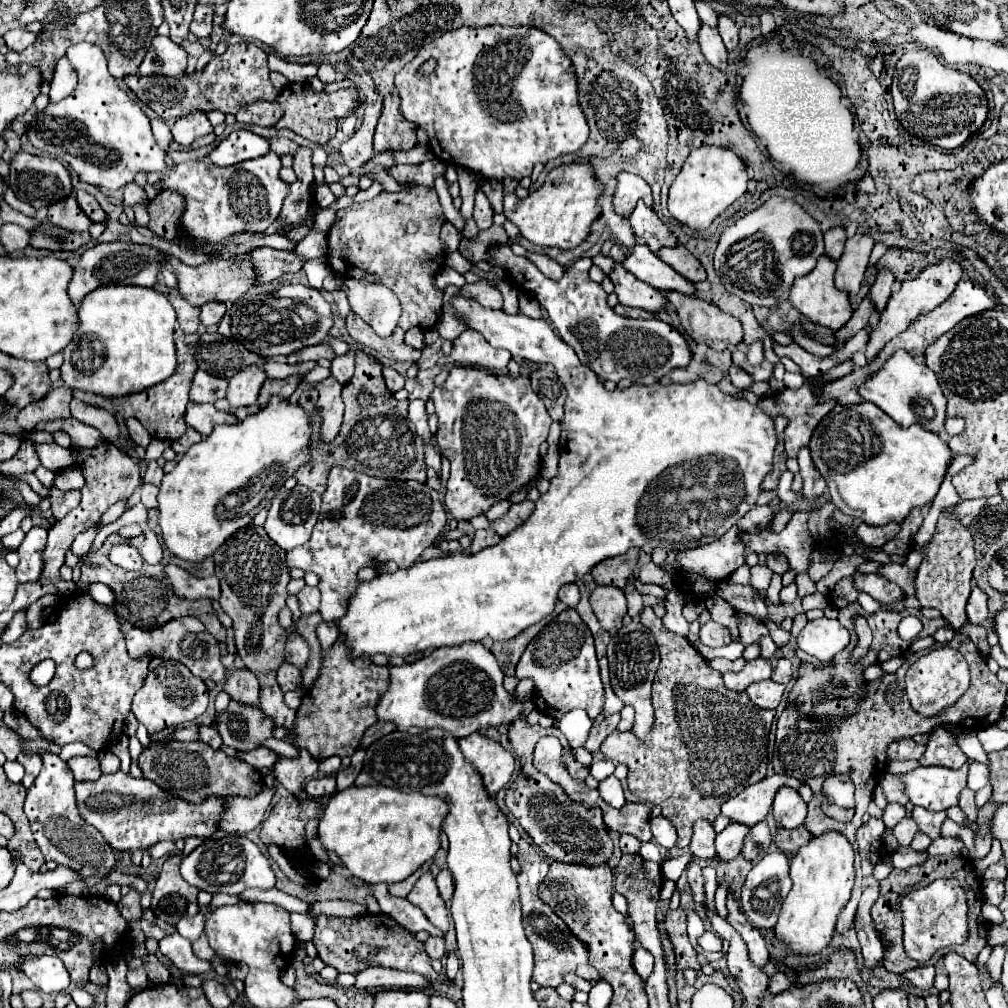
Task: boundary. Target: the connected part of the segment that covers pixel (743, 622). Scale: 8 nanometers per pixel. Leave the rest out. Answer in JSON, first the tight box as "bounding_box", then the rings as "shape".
{"bounding_box":[733,608,767,646],"shape":[[[733,608],[735,612],[735,620],[737,620],[737,630],[739,630],[739,642],[749,646],[753,642],[757,642],[761,636],[767,634],[767,628],[763,622],[749,622],[749,616],[741,616],[741,612],[737,612],[737,608]]]}

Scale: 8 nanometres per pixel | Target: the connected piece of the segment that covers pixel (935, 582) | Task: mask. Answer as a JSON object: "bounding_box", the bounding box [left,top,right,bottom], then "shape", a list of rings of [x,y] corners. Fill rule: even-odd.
{"bounding_box":[915,514,977,628],"shape":[[[941,514],[931,542],[921,546],[919,550],[923,552],[923,562],[917,568],[917,578],[915,578],[917,600],[921,602],[921,606],[937,608],[949,624],[959,628],[961,624],[967,622],[965,606],[971,594],[971,572],[977,564],[969,530],[961,526],[955,516]]]}

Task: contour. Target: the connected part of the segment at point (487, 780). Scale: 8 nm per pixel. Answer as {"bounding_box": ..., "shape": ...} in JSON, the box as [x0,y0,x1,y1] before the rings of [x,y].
{"bounding_box":[459,732,515,794],"shape":[[[475,732],[461,738],[459,748],[465,760],[479,770],[485,790],[489,794],[497,794],[509,782],[515,768],[515,760],[511,752],[501,748],[501,744],[483,736],[481,732]]]}

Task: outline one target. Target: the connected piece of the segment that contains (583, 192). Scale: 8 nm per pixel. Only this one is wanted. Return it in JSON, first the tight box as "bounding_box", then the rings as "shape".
{"bounding_box":[505,164,601,248],"shape":[[[567,164],[551,170],[543,186],[525,200],[519,200],[515,194],[505,194],[505,216],[519,228],[521,236],[533,244],[575,248],[589,236],[589,228],[601,212],[597,206],[599,194],[601,186],[587,166]]]}

